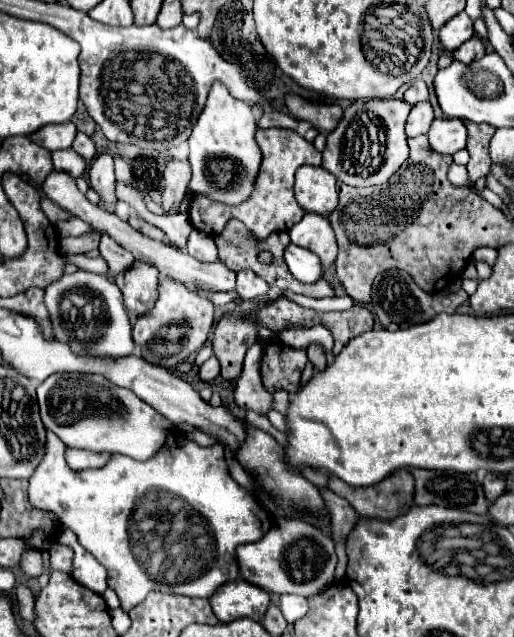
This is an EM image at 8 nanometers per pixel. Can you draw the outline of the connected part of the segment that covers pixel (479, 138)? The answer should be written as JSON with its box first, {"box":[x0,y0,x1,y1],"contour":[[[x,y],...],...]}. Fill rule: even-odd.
{"box":[463,120,496,186],"contour":[[[467,120],[463,121],[468,132],[468,146],[466,146],[466,150],[470,154],[466,168],[470,183],[474,186],[475,181],[484,175],[488,175],[490,172],[489,144],[490,138],[496,132],[496,128],[490,126],[490,124],[476,124]]]}

